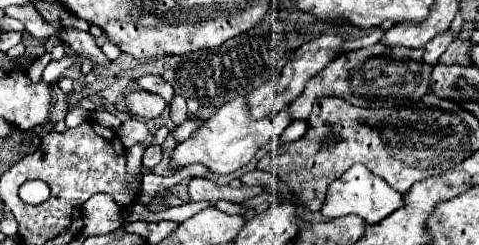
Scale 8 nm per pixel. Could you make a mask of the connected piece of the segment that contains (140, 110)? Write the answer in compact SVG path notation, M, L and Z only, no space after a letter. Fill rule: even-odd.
M140 90L140 92L130 92L126 96L126 106L132 116L142 118L142 120L152 120L152 118L160 118L160 114L164 112L168 104L158 94Z

